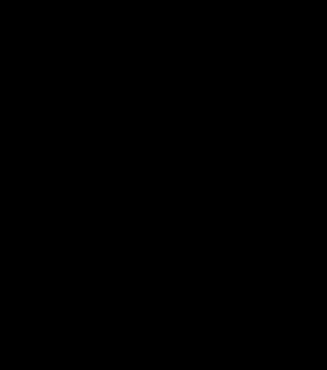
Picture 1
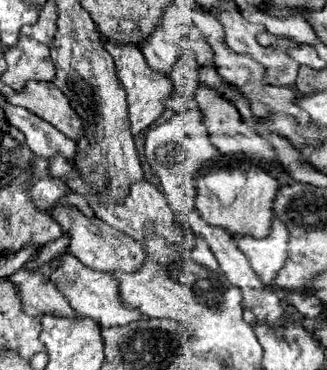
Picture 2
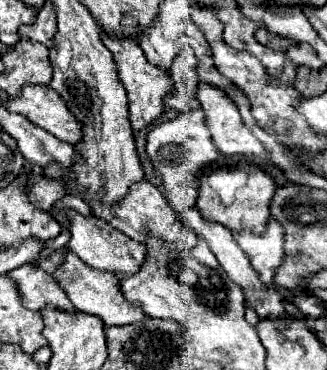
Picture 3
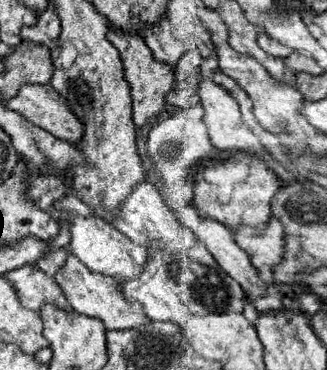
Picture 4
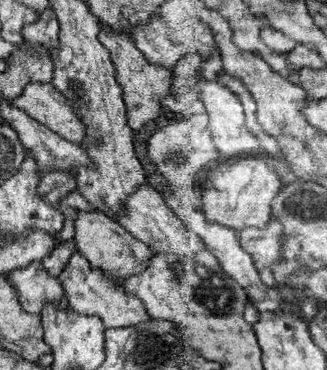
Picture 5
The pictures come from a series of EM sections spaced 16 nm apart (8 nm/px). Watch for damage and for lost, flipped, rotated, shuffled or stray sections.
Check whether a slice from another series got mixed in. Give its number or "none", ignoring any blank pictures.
none

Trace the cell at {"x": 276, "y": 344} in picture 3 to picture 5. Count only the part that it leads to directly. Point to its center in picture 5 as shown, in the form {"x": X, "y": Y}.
{"x": 293, "y": 364}

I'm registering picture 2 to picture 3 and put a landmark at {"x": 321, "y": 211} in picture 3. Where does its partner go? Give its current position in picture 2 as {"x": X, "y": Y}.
{"x": 326, "y": 212}

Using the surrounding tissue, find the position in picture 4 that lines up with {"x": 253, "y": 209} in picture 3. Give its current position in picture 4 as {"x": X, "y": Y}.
{"x": 253, "y": 208}

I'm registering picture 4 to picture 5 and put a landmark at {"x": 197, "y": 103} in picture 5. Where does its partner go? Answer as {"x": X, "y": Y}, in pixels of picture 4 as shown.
{"x": 193, "y": 97}

